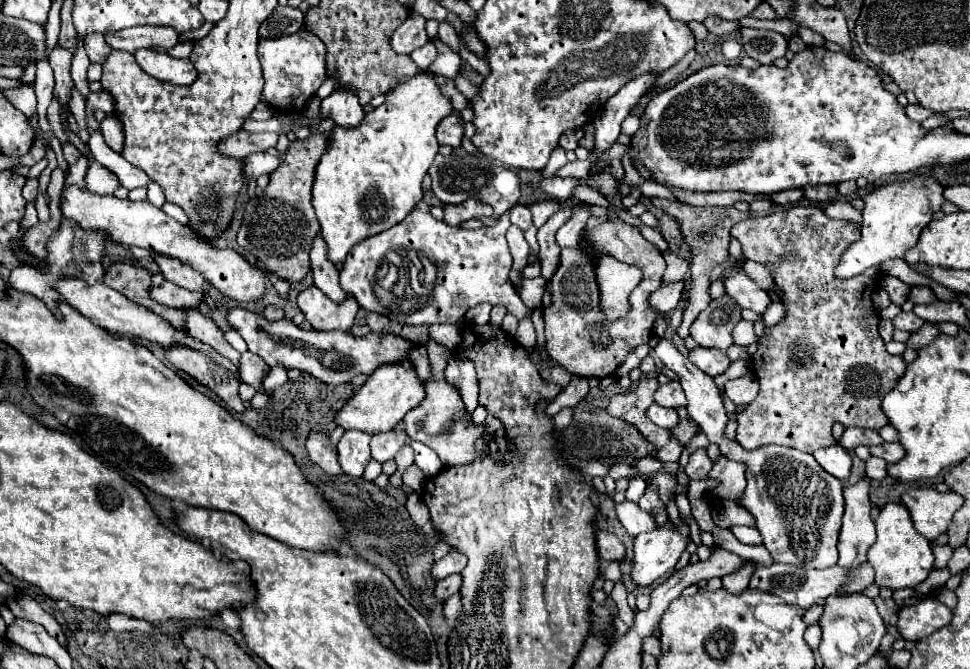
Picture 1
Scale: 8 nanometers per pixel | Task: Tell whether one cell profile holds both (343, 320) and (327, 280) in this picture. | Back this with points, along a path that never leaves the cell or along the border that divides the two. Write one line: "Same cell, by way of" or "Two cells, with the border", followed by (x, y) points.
Two cells, with the border (314, 284), (336, 304), (343, 304), (343, 301), (346, 301), (348, 296)

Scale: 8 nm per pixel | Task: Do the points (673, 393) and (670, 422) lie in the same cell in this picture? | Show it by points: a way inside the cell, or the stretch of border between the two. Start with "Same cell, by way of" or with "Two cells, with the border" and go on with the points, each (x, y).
Two cells, with the border (655, 402), (657, 403), (657, 405), (660, 405), (661, 407), (676, 409)

